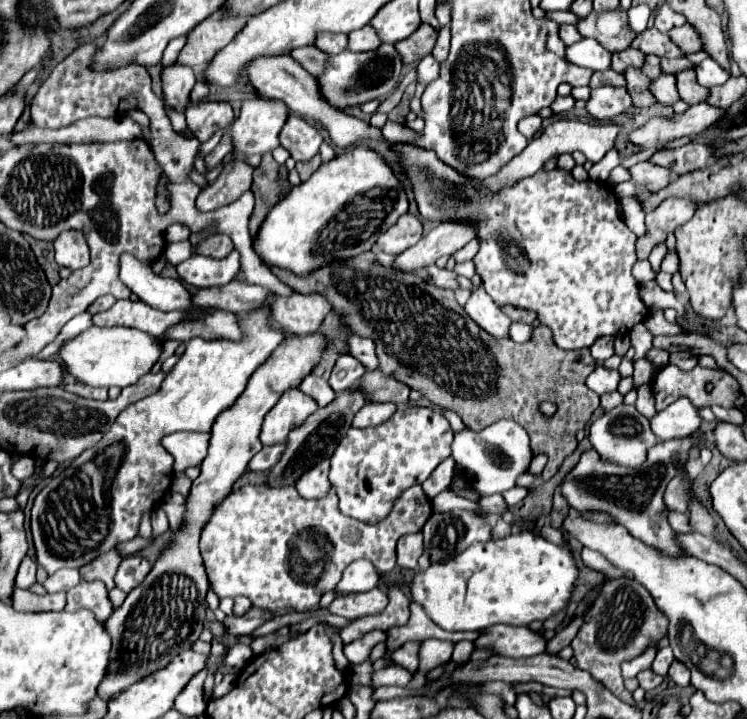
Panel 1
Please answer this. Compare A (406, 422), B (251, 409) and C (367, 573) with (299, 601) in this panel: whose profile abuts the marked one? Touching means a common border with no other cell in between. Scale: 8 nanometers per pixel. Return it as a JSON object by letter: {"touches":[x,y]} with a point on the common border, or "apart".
{"A":{"touches":[368,522]},"B":{"touches":[200,538]},"C":{"touches":[355,561]}}

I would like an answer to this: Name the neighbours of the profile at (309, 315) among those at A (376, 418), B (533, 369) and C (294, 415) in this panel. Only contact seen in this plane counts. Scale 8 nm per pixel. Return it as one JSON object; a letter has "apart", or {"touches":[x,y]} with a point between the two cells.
{"A":"apart","B":{"touches":[320,295]},"C":"apart"}

